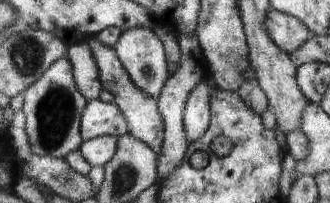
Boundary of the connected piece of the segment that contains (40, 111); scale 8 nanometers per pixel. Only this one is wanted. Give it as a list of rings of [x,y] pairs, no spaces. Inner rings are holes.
[[[67,56],[55,62],[24,95],[29,142],[36,155],[66,158],[81,149],[82,118],[89,101],[77,86],[74,66]]]

